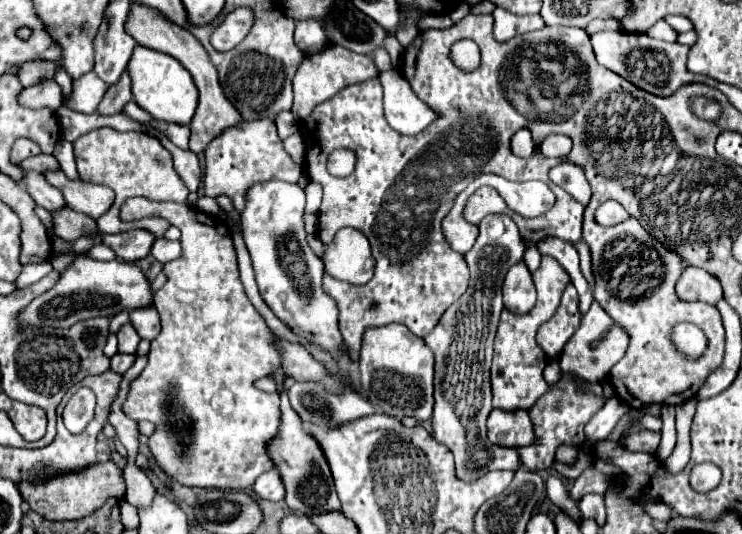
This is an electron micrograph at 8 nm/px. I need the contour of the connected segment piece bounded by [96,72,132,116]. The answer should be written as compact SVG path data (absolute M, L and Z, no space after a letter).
M126 72L122 74L122 80L118 84L114 84L114 88L108 88L108 92L104 94L102 102L96 108L96 114L100 116L112 116L112 114L120 114L122 106L126 102L132 100L132 92L130 92L130 78L126 76Z

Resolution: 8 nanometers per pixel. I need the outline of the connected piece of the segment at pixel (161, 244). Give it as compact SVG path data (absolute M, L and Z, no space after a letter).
M158 238L158 240L152 244L150 254L152 254L158 262L166 264L166 262L170 262L170 260L176 260L176 258L182 254L182 248L180 248L180 242L172 242L172 240L166 240L166 238Z

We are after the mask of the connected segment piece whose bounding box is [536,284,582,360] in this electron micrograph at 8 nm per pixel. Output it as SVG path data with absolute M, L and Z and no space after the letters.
M568 284L554 316L548 322L544 322L536 334L536 342L540 344L540 348L546 352L550 360L558 358L562 346L580 326L581 317L577 290L574 284Z

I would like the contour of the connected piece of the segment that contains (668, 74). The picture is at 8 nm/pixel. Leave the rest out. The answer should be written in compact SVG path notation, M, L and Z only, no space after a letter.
M658 20L652 28L648 28L646 34L630 34L630 32L622 32L622 30L616 30L616 32L606 30L606 32L594 34L590 40L592 40L592 48L594 48L598 64L606 66L608 70L612 70L612 72L620 74L622 78L626 78L628 82L632 82L634 86L638 86L650 94L656 94L656 96L670 96L682 84L698 82L698 80L706 78L700 74L692 74L686 68L690 46L676 44L678 34L664 20Z

